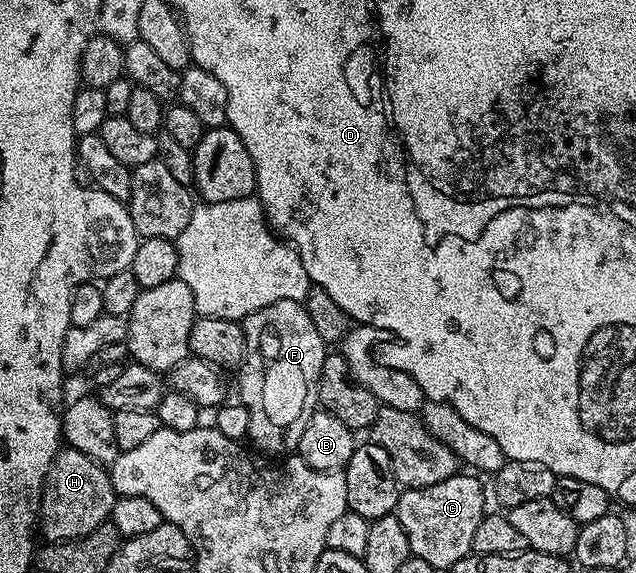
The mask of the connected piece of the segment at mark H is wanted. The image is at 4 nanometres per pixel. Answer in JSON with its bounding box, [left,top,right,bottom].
[40,448,117,544]

